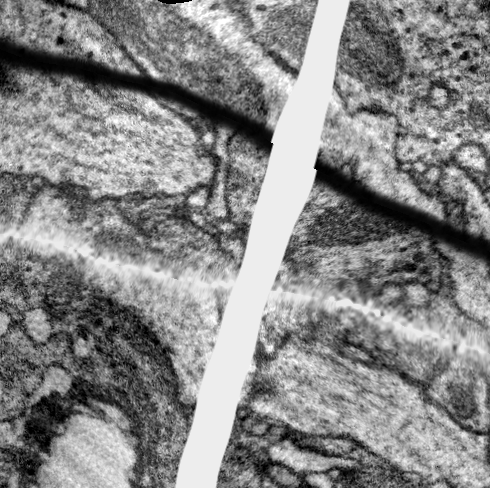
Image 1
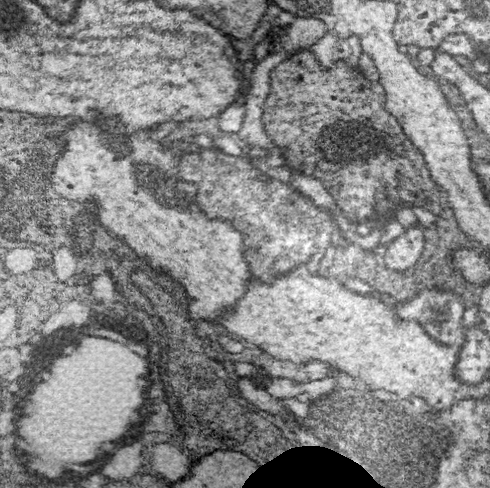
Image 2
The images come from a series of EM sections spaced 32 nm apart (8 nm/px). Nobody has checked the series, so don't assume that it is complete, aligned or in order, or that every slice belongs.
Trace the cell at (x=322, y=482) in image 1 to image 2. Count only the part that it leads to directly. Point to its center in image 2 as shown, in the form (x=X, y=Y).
(x=301, y=410)

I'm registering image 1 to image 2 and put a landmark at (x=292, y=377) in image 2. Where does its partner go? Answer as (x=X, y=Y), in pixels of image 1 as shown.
(x=321, y=452)

